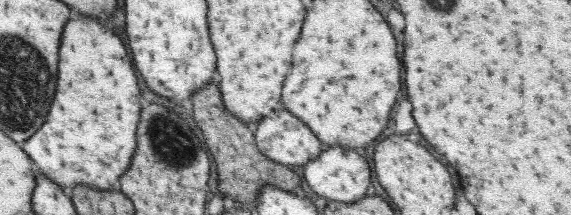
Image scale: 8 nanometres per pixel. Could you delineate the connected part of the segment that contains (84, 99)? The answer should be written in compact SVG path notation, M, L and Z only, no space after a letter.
M78 17L64 27L58 67L58 91L46 123L22 143L22 149L30 156L36 173L46 175L64 191L77 185L112 190L130 167L142 109L128 51L110 29L88 17Z

